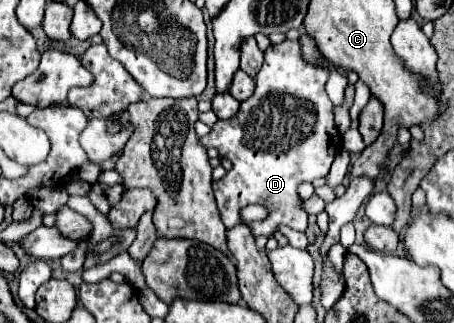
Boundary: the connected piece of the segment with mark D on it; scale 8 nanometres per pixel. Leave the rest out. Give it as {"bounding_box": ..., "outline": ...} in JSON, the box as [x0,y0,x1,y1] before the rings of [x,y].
{"bounding_box":[199,41,341,235],"outline":[[[283,41],[279,45],[271,45],[265,51],[265,63],[255,77],[255,93],[241,103],[235,117],[227,121],[217,121],[205,137],[199,137],[199,143],[203,143],[205,149],[215,147],[221,157],[227,157],[233,163],[233,169],[223,179],[213,183],[221,221],[227,229],[235,227],[241,221],[239,211],[251,203],[259,203],[269,209],[269,217],[265,221],[249,223],[253,235],[273,235],[275,223],[283,223],[295,231],[307,229],[307,213],[301,209],[297,187],[303,181],[315,181],[319,177],[325,177],[341,145],[341,135],[333,123],[333,103],[325,93],[327,79],[327,69],[317,69],[303,61],[299,41]]]}

